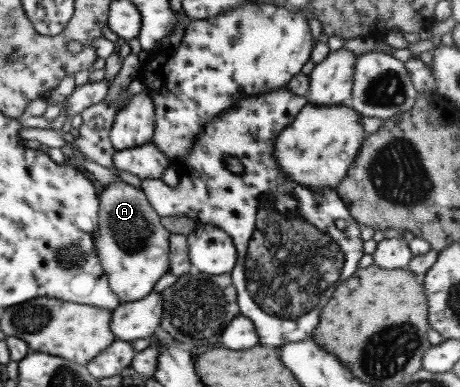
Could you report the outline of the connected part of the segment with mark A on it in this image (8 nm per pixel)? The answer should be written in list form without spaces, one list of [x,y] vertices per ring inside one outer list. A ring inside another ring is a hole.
[[[119,181],[100,187],[98,191],[99,211],[97,211],[97,226],[99,238],[96,240],[95,254],[101,262],[103,273],[107,276],[109,289],[119,297],[119,302],[135,302],[145,298],[153,291],[153,285],[169,271],[168,233],[160,224],[159,217],[149,206],[141,190]]]

